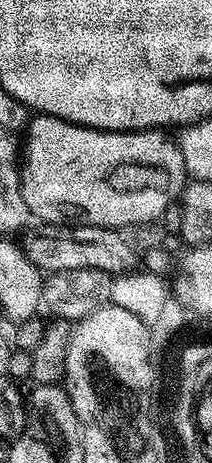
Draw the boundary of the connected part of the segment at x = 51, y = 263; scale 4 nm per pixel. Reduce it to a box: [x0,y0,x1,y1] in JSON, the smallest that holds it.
[24,223,140,275]

